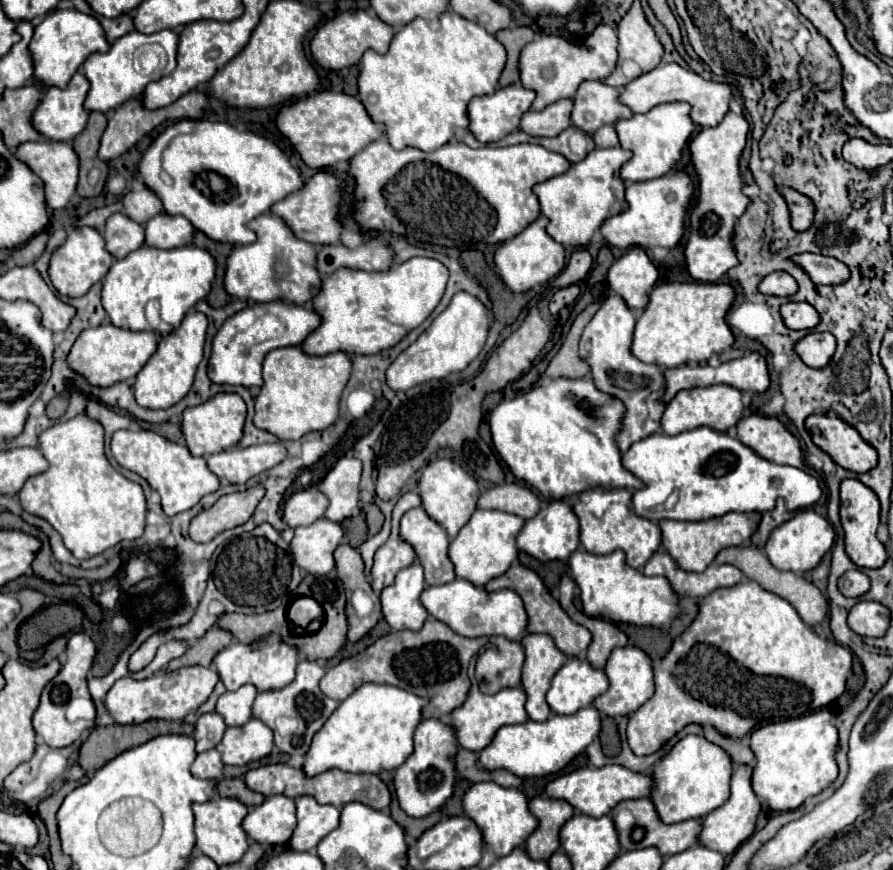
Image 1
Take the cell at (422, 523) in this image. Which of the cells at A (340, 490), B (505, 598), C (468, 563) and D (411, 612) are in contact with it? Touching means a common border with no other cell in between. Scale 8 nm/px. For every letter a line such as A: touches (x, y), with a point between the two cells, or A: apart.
A: apart
B: touches (442, 583)
C: touches (450, 559)
D: touches (423, 571)

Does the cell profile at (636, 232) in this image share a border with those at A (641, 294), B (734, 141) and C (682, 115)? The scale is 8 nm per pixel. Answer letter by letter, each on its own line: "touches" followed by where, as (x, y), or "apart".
A: touches (638, 246)
B: touches (692, 205)
C: touches (650, 179)

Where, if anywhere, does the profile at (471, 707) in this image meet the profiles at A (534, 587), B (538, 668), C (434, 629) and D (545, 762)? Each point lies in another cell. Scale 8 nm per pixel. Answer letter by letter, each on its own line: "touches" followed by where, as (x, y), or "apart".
A: apart
B: touches (525, 701)
C: touches (461, 704)
D: touches (498, 729)

